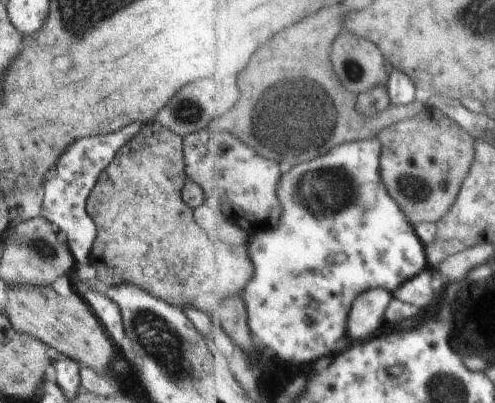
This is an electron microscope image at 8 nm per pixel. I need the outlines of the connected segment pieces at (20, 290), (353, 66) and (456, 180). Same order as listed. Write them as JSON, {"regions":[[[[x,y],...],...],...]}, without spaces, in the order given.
{"regions":[[[[5,285],[7,304],[4,314],[15,332],[29,334],[51,346],[55,352],[71,358],[79,367],[87,366],[93,372],[101,372],[114,377],[110,372],[111,360],[118,349],[108,339],[102,326],[86,305],[73,291],[67,296],[60,296],[49,286],[15,286]]],[[[344,30],[332,46],[332,61],[340,81],[347,90],[363,94],[373,86],[388,84],[384,54],[369,38],[359,38]]],[[[430,112],[421,113],[415,118],[405,118],[401,122],[391,124],[391,126],[384,128],[381,132],[378,132],[378,135],[379,142],[381,142],[380,170],[383,182],[388,188],[389,194],[399,203],[399,208],[401,208],[401,210],[403,210],[403,212],[407,215],[407,218],[410,219],[411,224],[414,227],[425,224],[425,222],[437,223],[440,218],[443,218],[443,216],[445,216],[445,214],[447,214],[447,212],[449,212],[451,207],[455,204],[458,194],[465,182],[465,178],[467,178],[467,174],[469,174],[469,170],[471,170],[471,166],[473,166],[473,162],[475,162],[476,138],[473,138],[467,130],[463,130],[463,128],[455,122],[455,119],[449,118],[449,116],[443,116],[443,120],[437,120],[437,118],[432,116]]]]}

